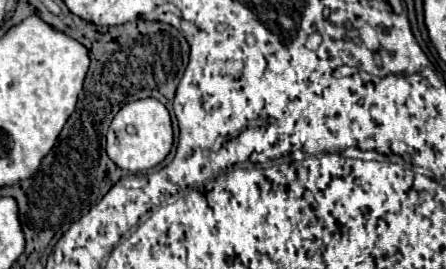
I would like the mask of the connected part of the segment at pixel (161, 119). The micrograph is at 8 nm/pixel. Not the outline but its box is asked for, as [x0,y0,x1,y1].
[106,99,174,173]

